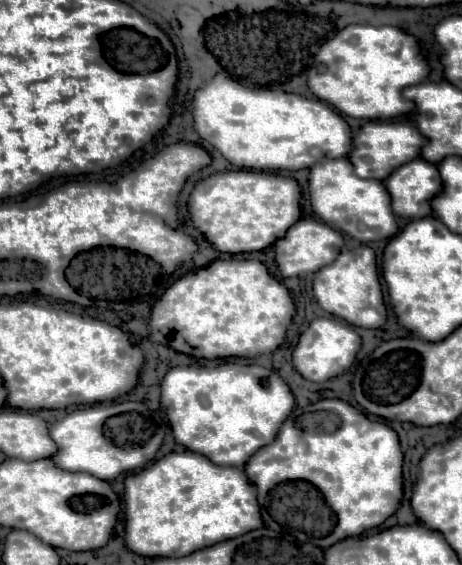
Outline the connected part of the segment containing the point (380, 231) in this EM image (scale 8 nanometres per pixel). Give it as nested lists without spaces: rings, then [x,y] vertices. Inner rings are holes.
[[[326,158],[310,168],[310,200],[312,210],[320,216],[320,220],[360,242],[392,238],[398,232],[390,194],[384,182],[360,178],[348,158]]]

